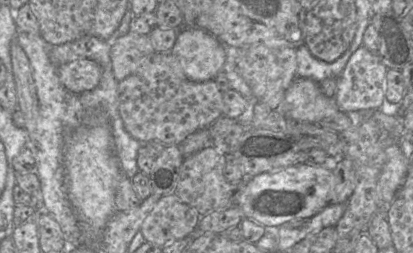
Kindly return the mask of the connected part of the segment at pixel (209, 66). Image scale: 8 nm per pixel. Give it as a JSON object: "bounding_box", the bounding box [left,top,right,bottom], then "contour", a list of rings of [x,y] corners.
{"bounding_box":[170,27,225,82],"contour":[[[197,27],[179,29],[170,53],[178,60],[186,78],[195,82],[213,80],[216,73],[222,70],[225,61],[225,45]]]}

